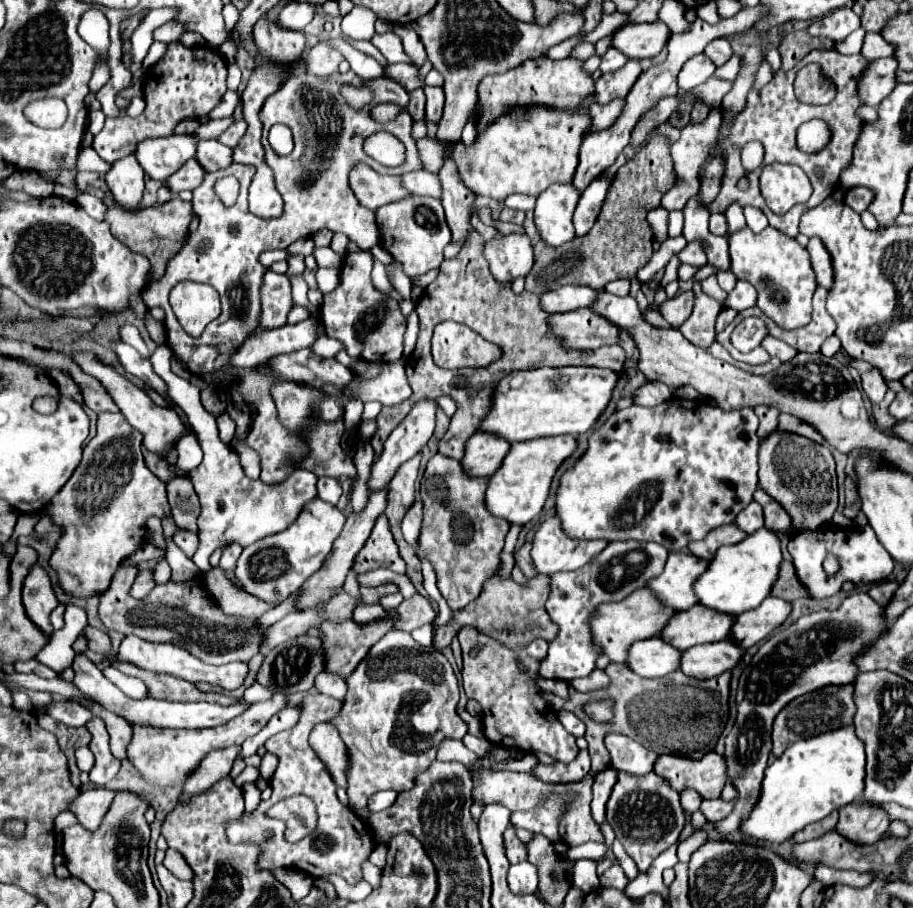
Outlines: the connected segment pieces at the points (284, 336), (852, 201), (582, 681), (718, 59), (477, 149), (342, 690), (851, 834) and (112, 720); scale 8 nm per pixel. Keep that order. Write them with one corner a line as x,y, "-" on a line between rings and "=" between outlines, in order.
312,318
300,324
284,324
280,330
262,330
250,336
240,346
240,350
232,356
232,364
244,368
256,366
276,354
294,352
304,346
310,346
318,336
318,322
=
862,188
862,194
846,194
844,202
852,206
856,212
862,212
868,208
868,204
874,200
874,192
870,188
=
594,672
594,674
586,676
586,678
578,678
578,680
572,682
574,688
576,686
596,686
596,690
604,688
604,684
608,684
608,678
604,678
604,672
=
720,38
720,40
710,42
710,44
706,46
704,54
706,54
706,56
708,56
716,66
722,66
722,64
724,64
724,62
728,62
728,58
732,56
732,48
730,48
728,40
=
630,60
622,70
602,74
594,84
594,94
584,98
582,104
574,110
558,110
550,106
524,106
518,110
508,108
508,112
498,116
486,130
478,132
472,146
464,146
462,140
450,146
446,142
438,142
438,138
422,138
418,140
422,164
430,172
438,172
442,162
450,154
466,188
470,188
476,196
488,196
494,200
504,200
510,194
538,196
552,184
572,182
574,170
578,166
578,150
582,138
592,126
588,114
590,104
608,104
614,98
626,98
640,72
640,64
636,60
=
322,672
316,676
316,690
326,694
326,696
332,696
336,700
342,700
346,696
346,680
340,678
338,674
332,674
332,672
=
860,798
840,810
840,820
836,828
852,842
872,844
888,832
888,826
890,816
886,814
886,810
882,810
882,806
878,804
870,804
=
73,698
72,701
90,708
95,716
100,716
104,720
110,736
110,750
112,754
120,760
125,759
126,748
133,734
132,726
122,717
105,710
94,701
86,700
85,698

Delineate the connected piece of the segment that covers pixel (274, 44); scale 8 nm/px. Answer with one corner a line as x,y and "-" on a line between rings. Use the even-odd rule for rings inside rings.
260,18
260,22
254,26
254,38
262,54
274,58
276,64
292,64
306,48
304,32
278,26
276,18

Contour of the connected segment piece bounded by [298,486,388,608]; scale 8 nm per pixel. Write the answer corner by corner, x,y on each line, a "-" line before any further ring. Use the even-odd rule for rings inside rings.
388,486
382,488
382,490
374,490
368,494
368,502
366,502
366,508
362,512
350,512
346,516
346,524
342,528
342,534
334,540
334,546
332,546
332,552
326,556
322,568
312,574
304,586
302,586
302,596
300,596
300,602
298,602
298,608
306,608
306,606
316,606
316,602
322,602
330,596
334,596
334,592
340,592
342,590
342,584
346,580
346,574
348,570
352,568
354,564
354,558
356,554
360,552
360,548
366,544
372,528
374,528
374,522
380,514
384,514
386,510
386,496
388,496

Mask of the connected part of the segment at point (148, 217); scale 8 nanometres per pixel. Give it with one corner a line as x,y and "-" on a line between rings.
174,196
172,200
168,200
164,204
158,204
158,206
134,210
134,214
130,214
126,210
120,210
116,206
106,210
106,222
112,226
112,234
118,236
118,240
122,244
126,244
130,250
134,250
136,254
142,254
142,256
148,258
148,262
150,262
150,282
164,276
166,264
178,252
180,244
184,242
184,236
188,232
188,226
190,226
192,218
194,218
192,204
182,202
178,196

